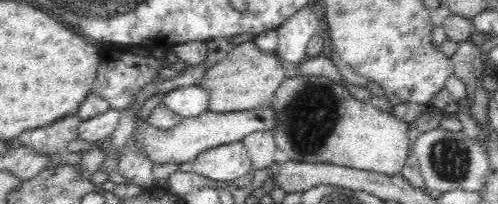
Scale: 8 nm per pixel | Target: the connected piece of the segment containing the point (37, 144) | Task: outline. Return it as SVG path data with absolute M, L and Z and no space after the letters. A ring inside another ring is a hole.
M72 113L46 127L24 131L17 138L22 146L52 156L54 153L66 151L69 143L79 137L80 123L81 119Z

